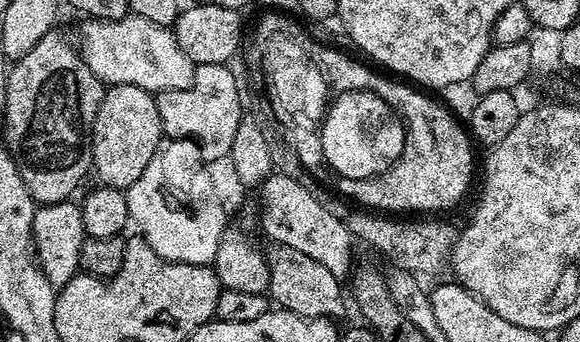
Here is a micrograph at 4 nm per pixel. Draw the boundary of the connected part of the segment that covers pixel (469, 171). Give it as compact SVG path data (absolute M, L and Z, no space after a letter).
M374 67L368 76L374 94L380 99L402 97L402 109L406 109L404 151L392 168L375 177L338 177L337 192L355 206L386 215L442 215L445 209L456 208L474 181L475 146L463 122L461 125L444 106L437 105L432 98L425 97L430 95L405 80L395 79Z

